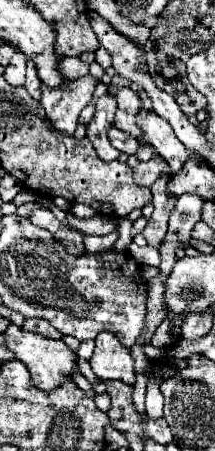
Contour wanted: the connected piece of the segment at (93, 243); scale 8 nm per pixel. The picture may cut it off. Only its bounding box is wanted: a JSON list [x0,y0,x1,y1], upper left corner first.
[84,230,119,253]

